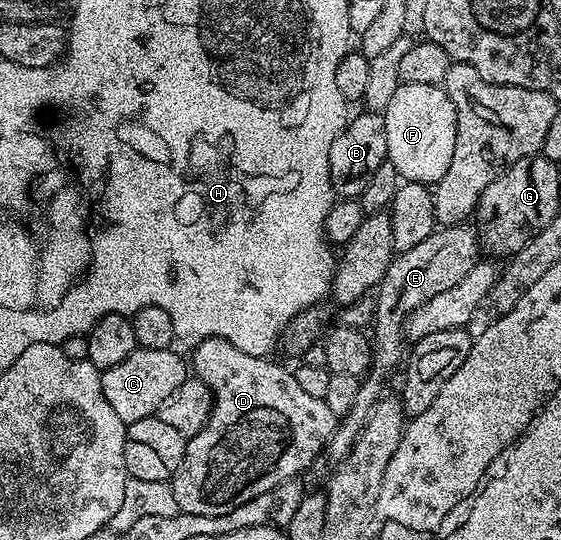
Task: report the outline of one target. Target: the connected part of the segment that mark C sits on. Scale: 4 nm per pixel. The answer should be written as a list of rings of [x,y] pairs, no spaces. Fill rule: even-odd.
[[[136,347],[129,355],[129,359],[121,359],[117,367],[102,370],[101,387],[105,391],[105,399],[109,399],[109,407],[113,407],[117,419],[121,419],[124,425],[129,426],[137,419],[156,416],[159,408],[165,403],[165,399],[169,399],[169,395],[173,395],[173,391],[177,391],[177,387],[181,387],[181,383],[188,377],[188,362],[184,358],[182,361],[175,352],[174,348],[141,349]]]

